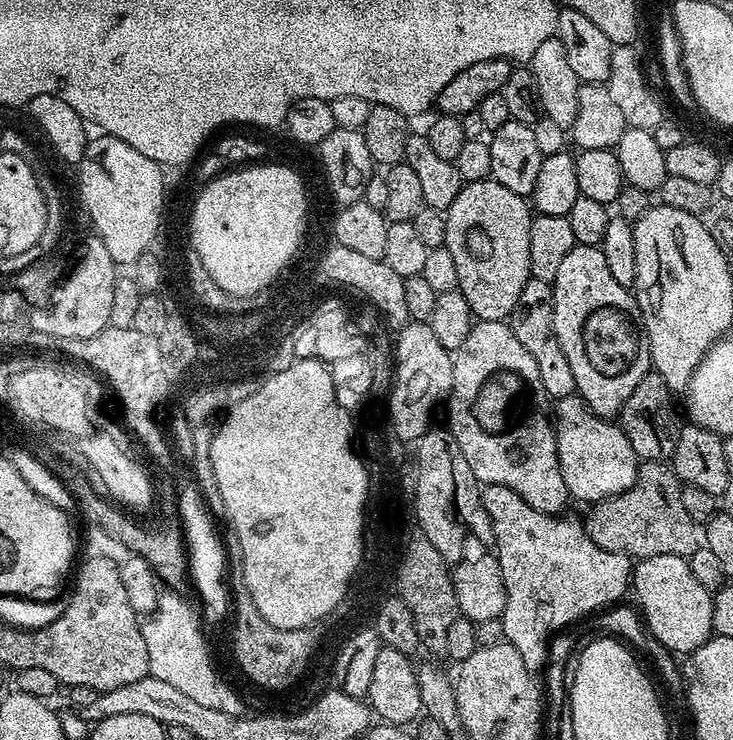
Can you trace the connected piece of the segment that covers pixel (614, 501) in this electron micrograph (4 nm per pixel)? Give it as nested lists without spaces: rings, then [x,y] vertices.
[[[645,460],[641,463],[634,486],[620,496],[601,500],[586,519],[593,542],[611,552],[622,552],[629,558],[645,560],[658,554],[689,558],[702,547],[698,526],[682,506],[682,485],[671,463]]]

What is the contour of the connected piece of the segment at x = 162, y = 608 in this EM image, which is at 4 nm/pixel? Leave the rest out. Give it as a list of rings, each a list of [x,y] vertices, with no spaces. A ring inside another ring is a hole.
[[[176,590],[161,591],[156,611],[147,617],[143,625],[148,671],[154,678],[170,682],[175,689],[185,691],[204,706],[217,708],[230,716],[240,716],[245,711],[244,704],[239,694],[216,673],[212,665],[201,617],[197,609],[192,609],[180,596],[183,595]]]

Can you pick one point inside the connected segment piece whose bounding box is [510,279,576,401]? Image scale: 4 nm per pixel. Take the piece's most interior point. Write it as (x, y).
(532, 321)

